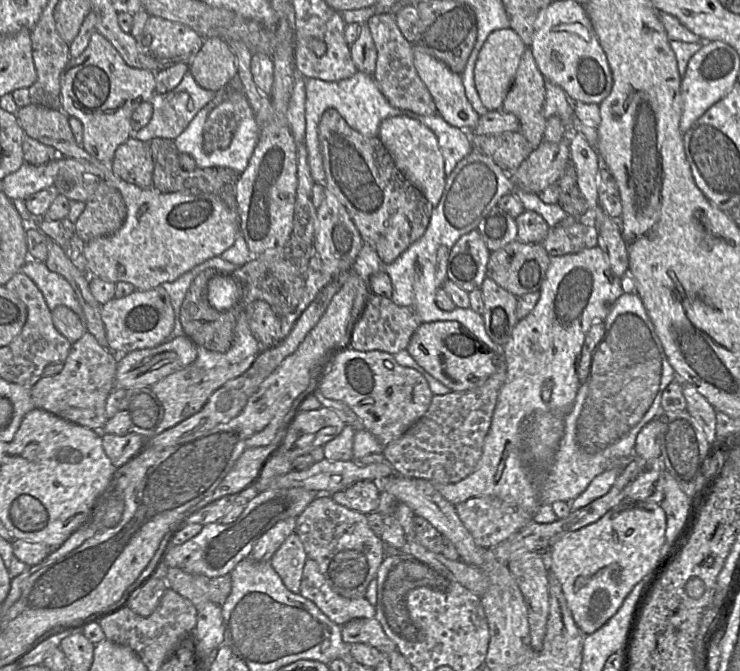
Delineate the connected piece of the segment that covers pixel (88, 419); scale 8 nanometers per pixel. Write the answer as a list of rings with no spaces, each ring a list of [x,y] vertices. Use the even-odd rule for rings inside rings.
[[[86,332],[71,345],[61,372],[51,377],[41,377],[30,387],[35,408],[43,409],[91,430],[102,429],[107,421],[105,403],[108,395],[115,388],[118,365],[111,354],[112,351],[116,350],[102,347],[92,334]]]

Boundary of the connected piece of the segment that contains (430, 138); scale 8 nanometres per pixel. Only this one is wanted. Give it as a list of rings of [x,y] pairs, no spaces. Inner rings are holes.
[[[394,116],[382,121],[378,137],[403,176],[423,194],[432,207],[437,206],[442,197],[447,176],[436,135],[415,119]]]

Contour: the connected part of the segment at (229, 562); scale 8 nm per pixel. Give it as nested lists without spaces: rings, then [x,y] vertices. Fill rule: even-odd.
[[[303,488],[265,490],[251,498],[242,514],[230,524],[209,523],[201,532],[182,545],[168,548],[162,558],[167,568],[179,568],[191,574],[210,578],[229,574],[243,559],[250,557],[256,541],[277,522],[298,517],[316,498],[313,490]]]

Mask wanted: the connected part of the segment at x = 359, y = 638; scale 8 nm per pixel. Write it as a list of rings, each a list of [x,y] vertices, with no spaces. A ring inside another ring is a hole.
[[[375,618],[350,621],[342,626],[341,636],[345,643],[367,644],[382,653],[398,650],[396,644],[388,638],[381,624]]]

